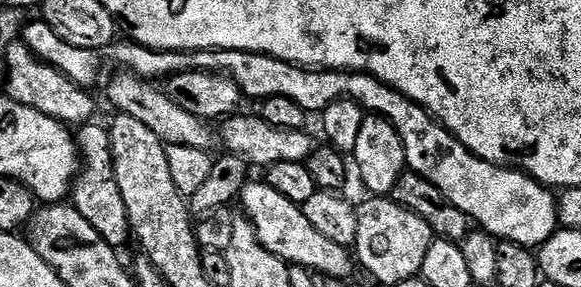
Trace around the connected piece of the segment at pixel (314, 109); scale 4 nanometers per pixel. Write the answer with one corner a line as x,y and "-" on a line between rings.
119,40
107,47
105,57
116,62
116,67
136,74
144,80
166,80
172,74
186,70
204,70
229,76
241,88
244,99
262,100
269,96
289,96
306,110
308,115
319,116
329,104
342,98
353,100
367,114
379,114
401,136
405,148
407,170
425,176
429,184
441,188
445,200
453,208
461,208
476,227
499,242
512,242
528,248
544,246
560,229
559,204
556,195
518,168
494,166
469,152
421,104
409,100
401,92
378,82
371,74
357,74
353,70
312,70
294,66
273,56
254,54
244,50
150,50
130,40

